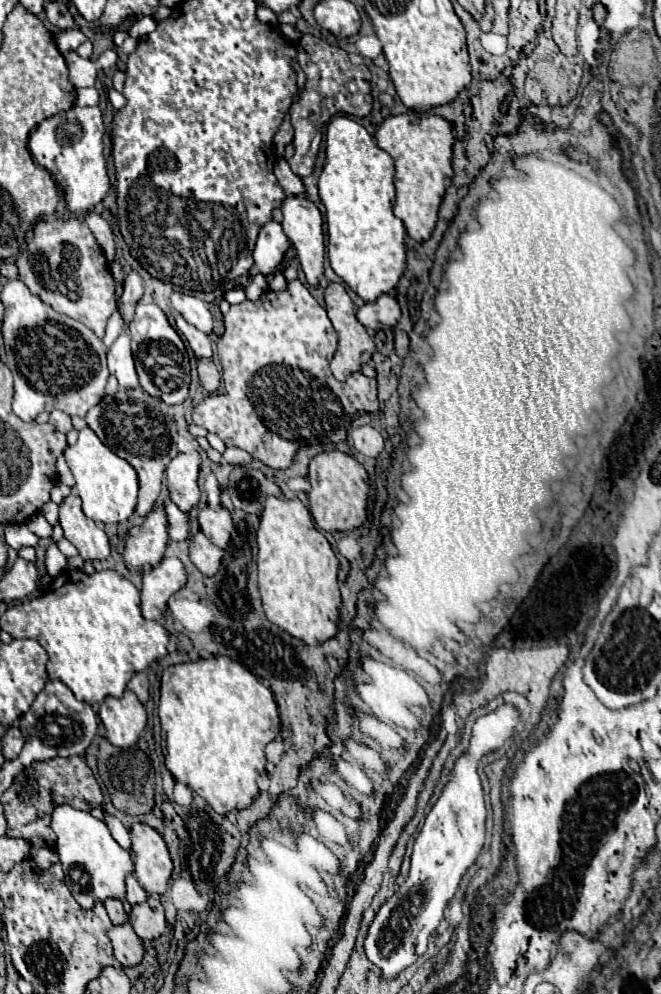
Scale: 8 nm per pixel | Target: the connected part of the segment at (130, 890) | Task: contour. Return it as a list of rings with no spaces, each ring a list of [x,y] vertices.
[[[127,875],[125,885],[127,885],[127,895],[125,895],[125,901],[129,901],[131,905],[143,903],[143,901],[147,899],[147,893],[141,889],[141,885],[139,885],[139,883],[137,883],[137,879],[135,879],[135,875]]]

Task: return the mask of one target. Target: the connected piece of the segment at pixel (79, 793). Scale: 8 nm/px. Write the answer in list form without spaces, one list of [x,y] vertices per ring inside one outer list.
[[[55,757],[47,761],[35,761],[35,765],[29,765],[13,779],[13,785],[1,797],[9,825],[7,835],[23,837],[35,847],[55,845],[55,833],[49,827],[49,823],[51,823],[51,811],[57,805],[69,803],[75,809],[91,811],[95,805],[101,805],[101,801],[103,795],[99,783],[95,781],[83,757]]]

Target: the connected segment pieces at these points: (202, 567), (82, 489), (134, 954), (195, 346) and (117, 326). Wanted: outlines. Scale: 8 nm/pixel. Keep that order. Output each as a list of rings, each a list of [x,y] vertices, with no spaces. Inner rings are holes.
[[[197,531],[189,537],[189,557],[203,575],[211,577],[217,573],[221,565],[223,549],[213,545],[201,531]]]
[[[89,427],[81,429],[77,443],[65,449],[65,459],[77,481],[75,489],[83,501],[83,513],[89,519],[101,523],[123,523],[131,517],[137,503],[137,473],[125,459],[105,447]]]
[[[129,923],[123,925],[113,925],[107,931],[111,943],[113,943],[113,953],[115,959],[119,961],[121,967],[133,967],[141,961],[143,957],[143,943],[137,937],[137,933],[133,931],[133,927]]]
[[[173,311],[173,317],[175,317],[175,323],[177,323],[179,333],[187,339],[187,343],[191,345],[191,349],[195,351],[195,355],[197,357],[213,357],[209,335],[203,333],[203,331],[199,331],[199,329],[195,329],[187,321],[183,321],[183,317],[179,317],[179,313],[175,313],[175,311]]]
[[[117,309],[117,311],[109,317],[109,321],[107,321],[107,331],[105,331],[103,343],[105,343],[105,345],[111,345],[123,329],[125,329],[125,321],[123,321],[123,315],[119,313],[119,309]]]

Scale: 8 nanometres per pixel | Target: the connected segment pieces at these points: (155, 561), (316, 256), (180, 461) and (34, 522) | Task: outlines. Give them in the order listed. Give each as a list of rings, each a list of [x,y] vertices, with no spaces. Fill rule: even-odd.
[[[157,507],[153,509],[141,525],[137,527],[131,527],[127,537],[125,537],[125,549],[123,549],[123,559],[127,563],[127,569],[131,573],[143,573],[145,569],[153,569],[155,565],[159,565],[159,561],[163,559],[163,553],[167,549],[167,541],[169,541],[169,535],[167,535],[167,519],[165,519],[165,511],[163,507]]]
[[[291,195],[285,197],[281,203],[283,213],[283,233],[293,243],[297,251],[297,259],[305,271],[307,283],[317,285],[319,277],[323,275],[323,261],[325,261],[325,243],[323,243],[323,217],[321,211],[315,207],[313,201],[309,201],[305,195]]]
[[[197,451],[193,453],[179,453],[171,463],[167,465],[167,489],[171,501],[183,509],[191,511],[191,507],[199,501],[201,493],[197,487],[197,475],[199,475],[201,457]]]
[[[35,513],[29,521],[27,521],[27,527],[41,539],[49,539],[51,537],[51,525],[45,521],[45,517],[41,513]]]

